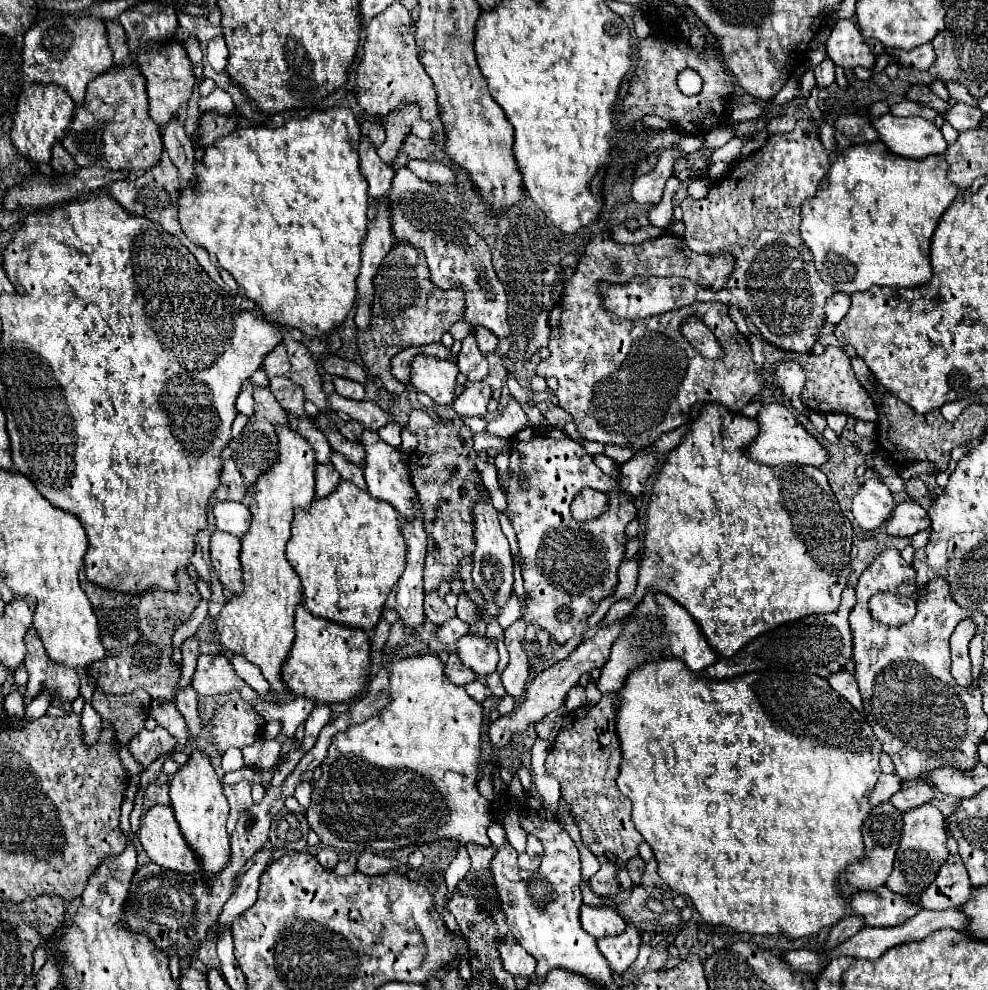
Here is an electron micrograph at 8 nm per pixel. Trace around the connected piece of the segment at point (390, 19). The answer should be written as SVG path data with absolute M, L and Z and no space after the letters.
M395 2L383 14L375 16L365 26L365 42L363 42L363 60L357 66L357 82L353 94L357 98L359 108L365 118L377 116L383 118L393 110L399 110L403 104L417 104L421 118L433 122L441 108L437 104L437 94L433 90L431 78L427 78L423 64L417 56L417 46L413 38L413 16L405 10L403 4Z

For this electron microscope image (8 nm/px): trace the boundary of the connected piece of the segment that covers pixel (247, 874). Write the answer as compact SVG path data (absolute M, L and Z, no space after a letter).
M267 842L247 864L241 868L239 876L235 878L235 888L227 904L223 906L223 912L219 914L215 934L223 930L225 926L231 926L237 916L241 916L247 908L251 908L257 900L259 892L259 876L265 872L267 864L271 860L271 842Z

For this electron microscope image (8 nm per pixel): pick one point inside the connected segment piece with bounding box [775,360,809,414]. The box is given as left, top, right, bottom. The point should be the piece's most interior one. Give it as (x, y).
(788, 375)

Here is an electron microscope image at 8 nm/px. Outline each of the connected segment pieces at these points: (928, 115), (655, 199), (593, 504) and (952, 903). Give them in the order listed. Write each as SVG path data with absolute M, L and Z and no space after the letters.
M903 100L899 104L893 104L891 114L895 114L895 116L921 116L921 118L925 118L929 122L933 122L937 118L937 112L933 108L911 102L911 100Z
M673 148L665 150L659 156L657 166L649 174L639 176L633 182L633 200L635 202L639 202L639 204L659 204L659 200L663 196L665 182L669 180L671 172L673 172L673 162L675 162L677 154L679 152L673 150Z
M591 488L581 490L575 500L571 502L571 514L579 522L587 522L593 518L599 518L609 506L609 496Z
M957 854L949 856L939 868L937 878L927 886L923 896L911 896L911 902L919 904L923 910L947 910L961 908L971 896L971 882L967 870Z

